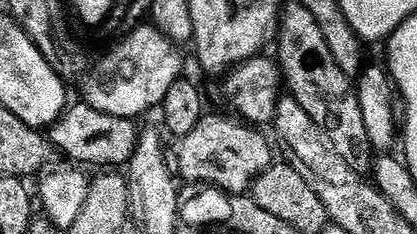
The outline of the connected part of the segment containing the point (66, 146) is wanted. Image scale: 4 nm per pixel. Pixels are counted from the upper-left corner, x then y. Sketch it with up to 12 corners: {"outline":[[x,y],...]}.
{"outline":[[70,104],[47,136],[78,166],[128,166],[138,122]]}

